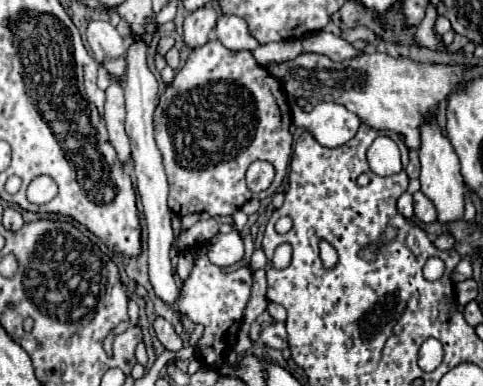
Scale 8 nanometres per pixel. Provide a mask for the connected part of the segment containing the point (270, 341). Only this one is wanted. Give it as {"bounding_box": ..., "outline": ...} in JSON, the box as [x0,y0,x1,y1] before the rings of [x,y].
{"bounding_box":[261,323,289,349],"outline":[[[271,323],[269,327],[263,329],[261,333],[261,339],[267,347],[273,347],[273,349],[285,349],[289,343],[287,343],[287,331],[285,331],[285,325],[283,323]]]}

